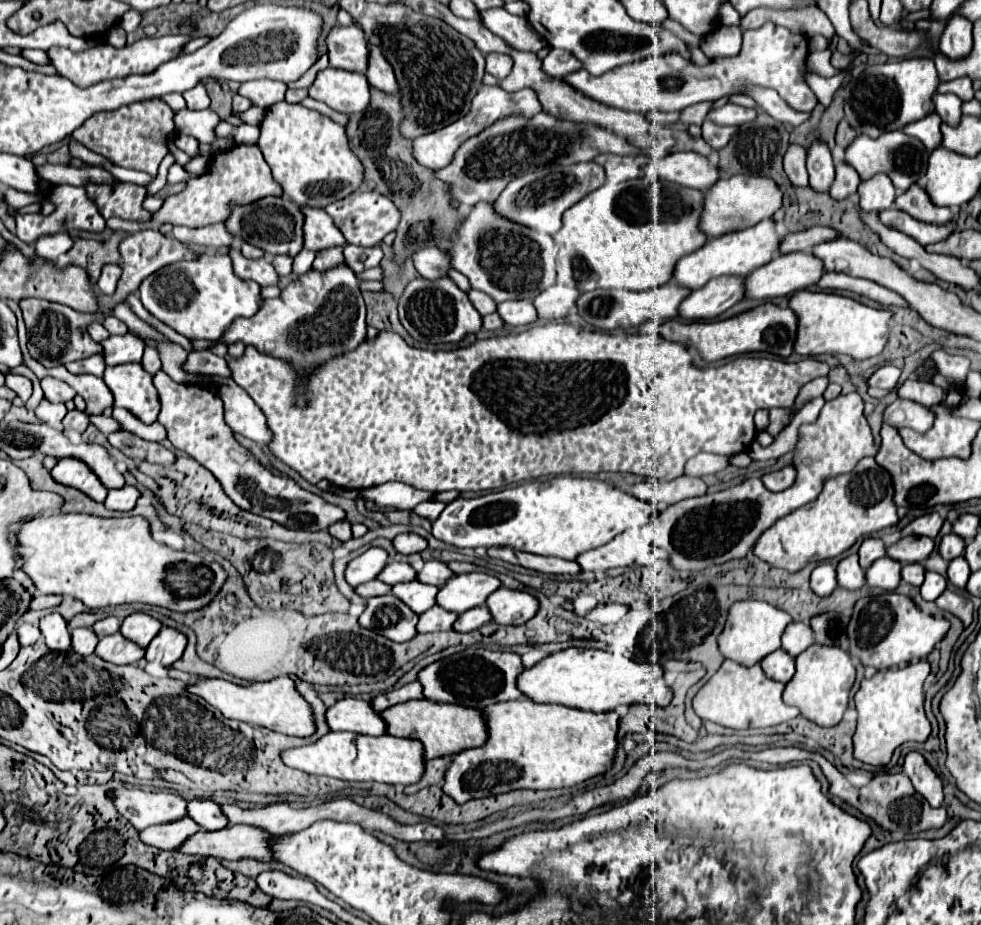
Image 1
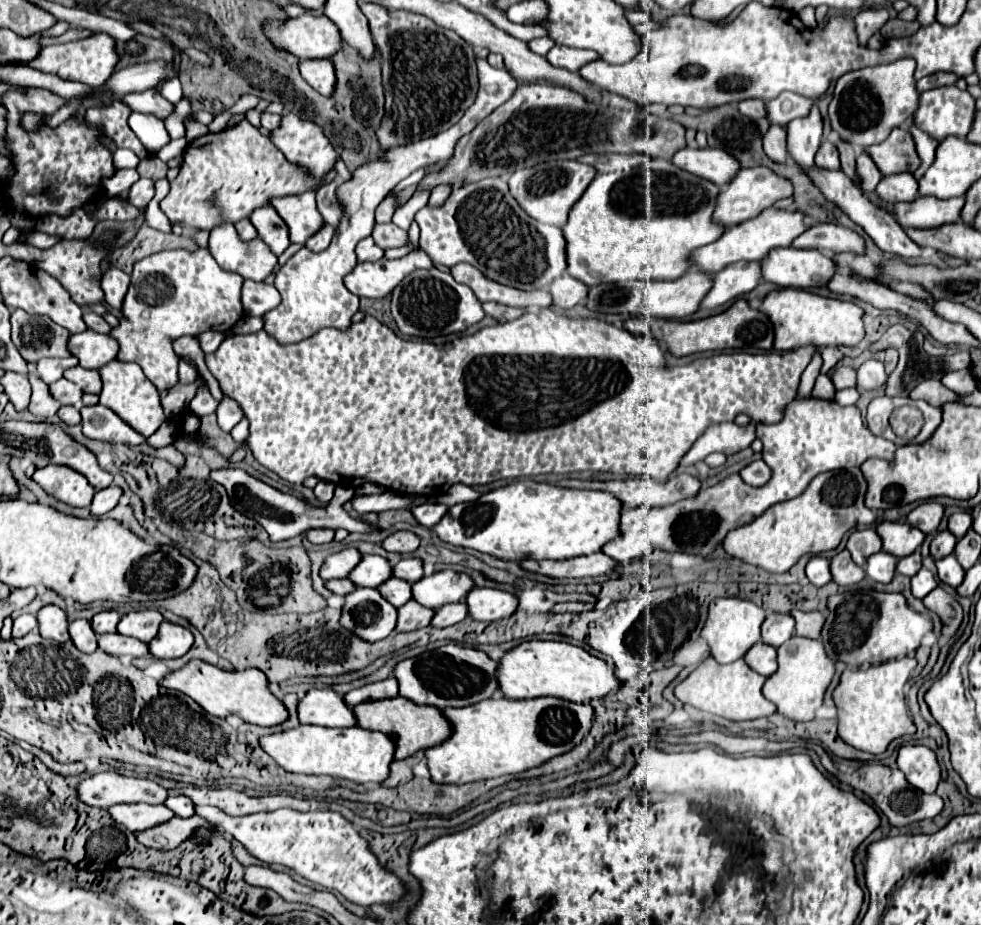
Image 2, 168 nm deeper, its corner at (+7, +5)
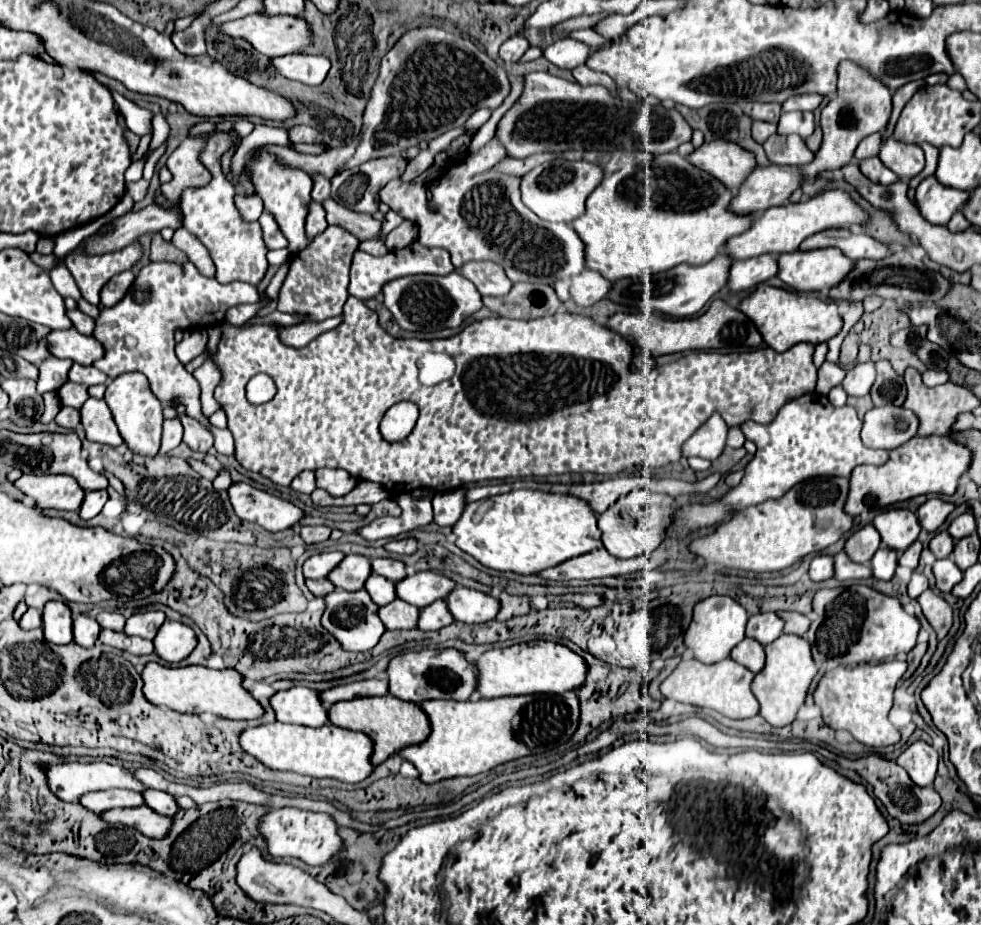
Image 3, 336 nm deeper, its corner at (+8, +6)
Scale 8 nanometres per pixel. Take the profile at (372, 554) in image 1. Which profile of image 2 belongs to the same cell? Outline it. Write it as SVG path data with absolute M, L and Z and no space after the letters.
M348 547L344 551L338 551L334 555L330 555L322 569L320 569L320 577L322 579L342 579L342 577L348 577L350 571L358 565L358 561L362 559L362 553L354 547Z

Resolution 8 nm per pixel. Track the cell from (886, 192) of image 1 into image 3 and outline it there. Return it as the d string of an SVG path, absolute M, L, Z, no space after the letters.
M869 134L865 140L859 142L857 150L855 150L855 160L863 160L863 158L869 158L869 156L877 156L881 148L881 134Z

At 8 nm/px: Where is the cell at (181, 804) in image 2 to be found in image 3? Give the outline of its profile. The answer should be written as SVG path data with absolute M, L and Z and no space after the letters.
M145 790L141 792L143 800L145 800L145 806L149 806L153 812L157 814L163 814L163 816L175 816L177 812L177 804L173 800L173 796L169 796L167 792L159 792L159 790Z

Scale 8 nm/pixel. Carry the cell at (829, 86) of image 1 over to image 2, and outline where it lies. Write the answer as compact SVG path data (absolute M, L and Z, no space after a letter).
M814 103L806 117L788 123L788 153L802 171L814 167L814 157L820 149L820 139L822 139L822 117Z

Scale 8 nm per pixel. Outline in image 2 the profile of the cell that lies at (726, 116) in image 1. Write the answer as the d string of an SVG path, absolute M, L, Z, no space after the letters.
M746 99L746 101L740 101L738 103L738 111L750 119L758 119L758 117L764 117L766 115L766 107L764 107L764 101L762 99Z

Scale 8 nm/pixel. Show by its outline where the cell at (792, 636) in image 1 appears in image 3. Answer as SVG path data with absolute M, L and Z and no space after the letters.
M775 612L751 616L745 628L745 636L761 642L763 646L773 642L781 634L783 634L783 620Z

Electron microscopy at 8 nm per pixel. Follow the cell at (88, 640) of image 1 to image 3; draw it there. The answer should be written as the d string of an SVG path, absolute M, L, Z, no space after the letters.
M81 614L81 616L77 616L73 620L73 636L75 636L75 642L79 646L83 646L83 648L91 648L95 644L95 640L97 640L99 632L101 632L101 626L91 616Z

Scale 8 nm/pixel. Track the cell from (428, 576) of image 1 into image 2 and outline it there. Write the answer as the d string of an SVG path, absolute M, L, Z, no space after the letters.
M416 557L402 559L398 565L394 565L394 577L404 579L408 583L416 583L424 577L424 563Z

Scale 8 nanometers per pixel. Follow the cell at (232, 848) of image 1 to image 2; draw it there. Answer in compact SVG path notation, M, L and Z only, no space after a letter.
M194 815L188 819L180 819L174 817L170 819L166 825L158 825L158 829L146 829L138 835L138 841L146 847L152 849L176 849L180 843L184 843L186 839L194 837L198 829L206 829L212 831L212 823L208 823L206 819Z

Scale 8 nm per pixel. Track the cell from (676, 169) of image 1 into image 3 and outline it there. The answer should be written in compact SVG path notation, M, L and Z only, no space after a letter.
M727 140L705 142L693 154L689 154L687 160L693 166L717 176L717 180L721 180L731 192L735 192L735 188L739 188L757 166L755 156L749 150Z

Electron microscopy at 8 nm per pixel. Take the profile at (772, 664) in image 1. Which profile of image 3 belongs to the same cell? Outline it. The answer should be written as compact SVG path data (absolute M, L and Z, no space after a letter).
M743 638L741 644L737 644L731 650L731 658L735 662L743 664L745 668L749 668L755 674L765 666L765 650L763 650L763 644L759 644L753 638Z

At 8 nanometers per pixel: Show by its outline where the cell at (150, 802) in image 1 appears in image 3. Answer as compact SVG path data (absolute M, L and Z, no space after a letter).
M59 762L45 766L45 776L49 790L63 802L77 802L81 794L85 792L95 792L103 788L129 788L135 792L143 792L147 788L141 788L133 776L129 776L129 770L119 766L119 764L107 764L107 762Z

